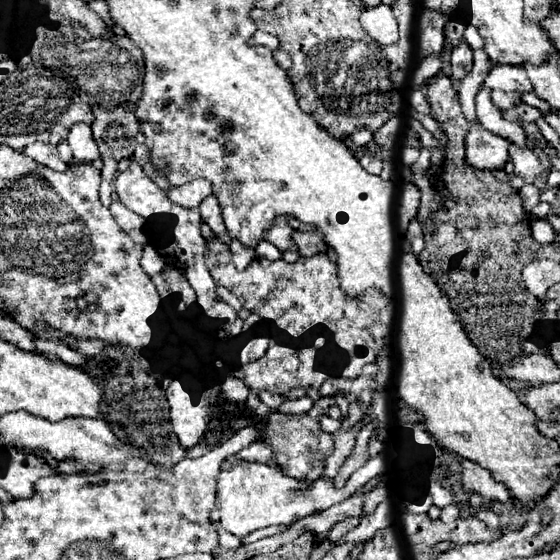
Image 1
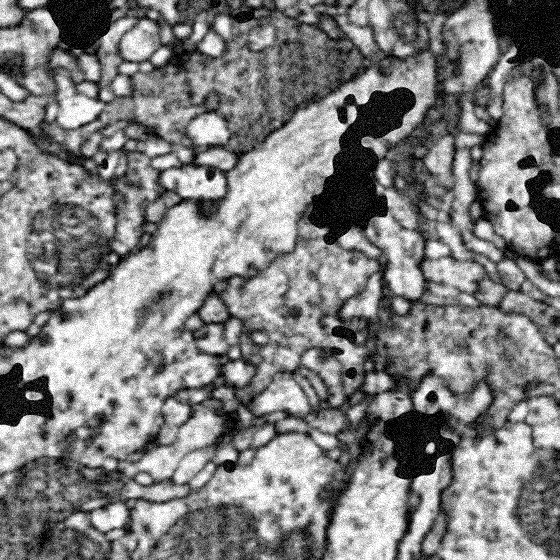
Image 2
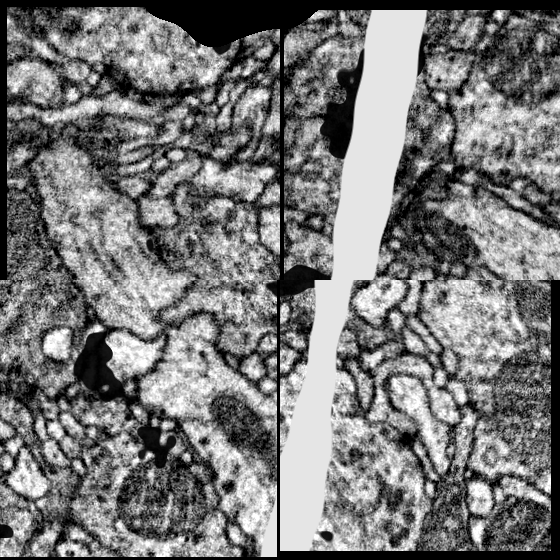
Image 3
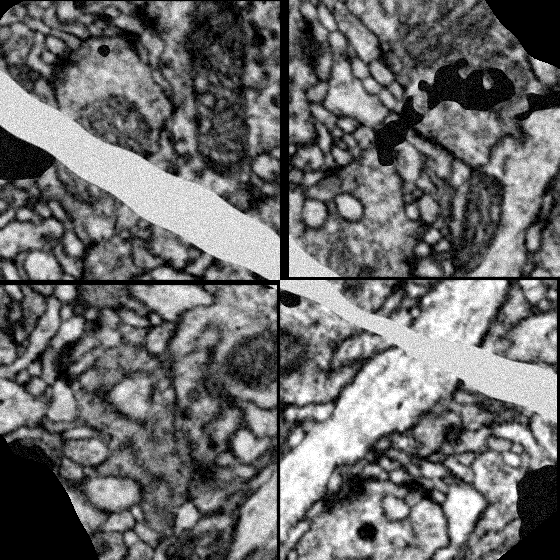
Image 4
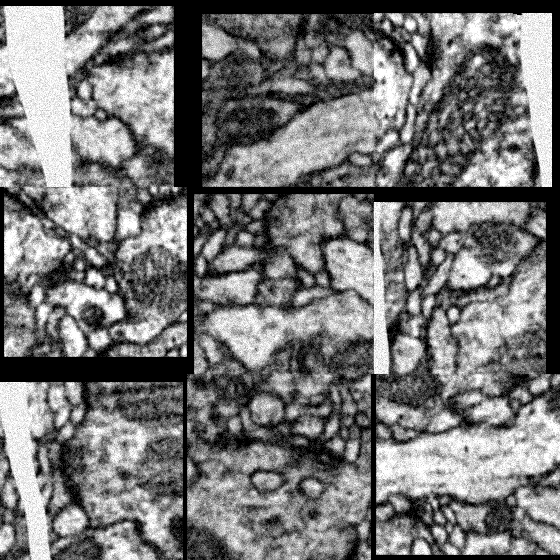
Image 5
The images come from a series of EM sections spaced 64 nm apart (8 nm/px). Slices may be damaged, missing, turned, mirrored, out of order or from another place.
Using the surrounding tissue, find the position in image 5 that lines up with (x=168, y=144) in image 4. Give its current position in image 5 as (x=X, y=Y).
(x=374, y=165)

